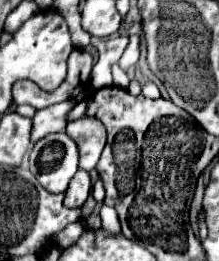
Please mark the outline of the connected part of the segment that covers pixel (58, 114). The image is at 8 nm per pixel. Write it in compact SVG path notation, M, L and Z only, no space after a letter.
M68 99L68 101L62 101L62 103L56 103L52 107L46 107L46 109L38 109L32 117L32 131L30 131L30 141L32 145L40 139L44 139L46 135L50 133L56 133L56 131L62 131L66 127L66 113L76 105L74 99Z

